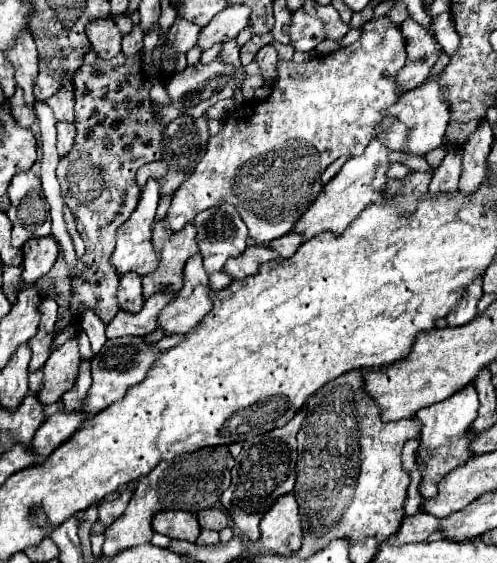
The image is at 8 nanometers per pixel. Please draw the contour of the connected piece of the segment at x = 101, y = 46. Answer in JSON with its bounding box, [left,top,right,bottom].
[86,18,122,58]

